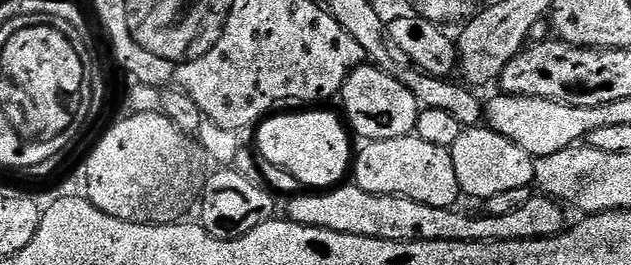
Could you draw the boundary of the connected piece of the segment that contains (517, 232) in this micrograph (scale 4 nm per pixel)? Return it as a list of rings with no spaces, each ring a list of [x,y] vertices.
[[[339,185],[321,193],[298,193],[287,205],[289,222],[305,227],[319,227],[345,235],[368,237],[380,241],[460,241],[461,243],[503,243],[521,239],[547,239],[567,230],[563,204],[541,193],[535,193],[528,202],[504,217],[479,213],[465,215],[454,207],[424,205],[399,195],[377,195],[353,185]]]

